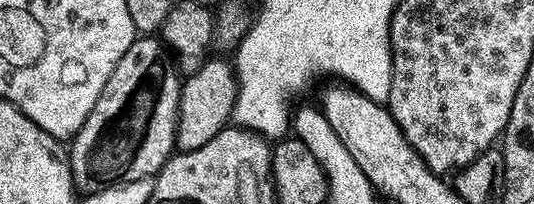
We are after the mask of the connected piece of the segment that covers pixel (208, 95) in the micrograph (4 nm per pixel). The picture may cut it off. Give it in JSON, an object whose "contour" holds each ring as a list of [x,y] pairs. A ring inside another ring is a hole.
{"contour":[[[223,58],[206,59],[196,66],[190,77],[184,78],[181,86],[181,102],[177,112],[177,143],[180,152],[195,151],[215,135],[219,135],[230,124],[235,99],[237,98],[237,70]]]}

